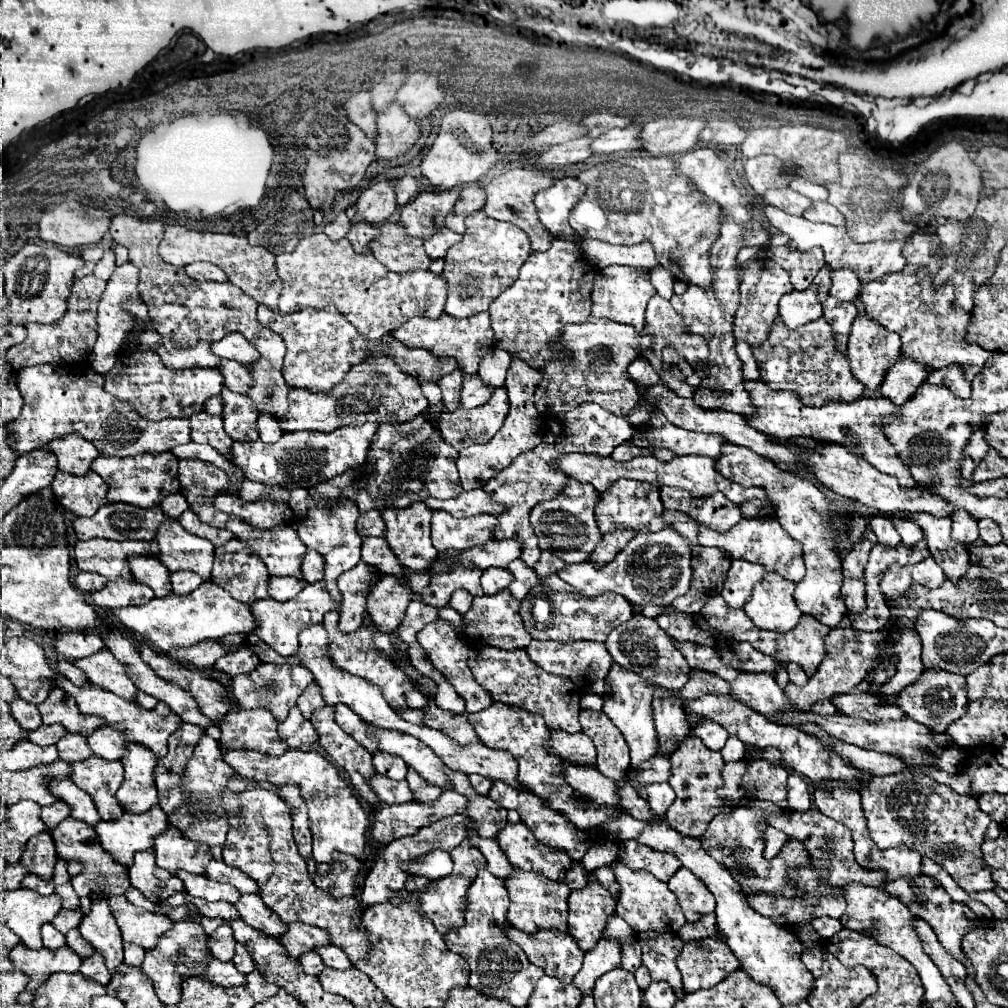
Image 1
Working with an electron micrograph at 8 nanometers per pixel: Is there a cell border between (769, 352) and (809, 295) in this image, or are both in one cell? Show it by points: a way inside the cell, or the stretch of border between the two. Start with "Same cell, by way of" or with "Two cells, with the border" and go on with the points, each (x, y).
Two cells, with the border (780, 317), (782, 323), (789, 330), (796, 330), (822, 317)

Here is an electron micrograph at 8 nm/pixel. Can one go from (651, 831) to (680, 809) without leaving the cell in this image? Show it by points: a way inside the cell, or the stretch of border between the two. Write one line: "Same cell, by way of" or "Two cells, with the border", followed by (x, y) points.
Two cells, with the border (664, 819), (675, 830), (677, 830), (677, 832), (680, 832), (681, 834), (684, 834), (685, 836), (691, 838), (700, 839)

